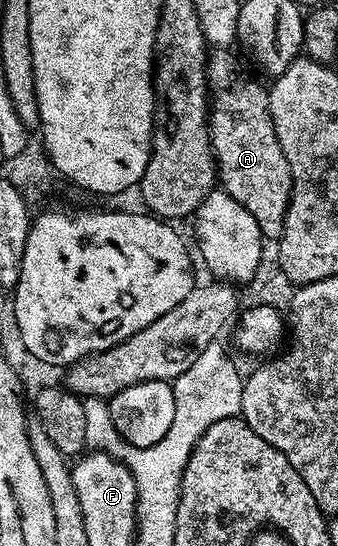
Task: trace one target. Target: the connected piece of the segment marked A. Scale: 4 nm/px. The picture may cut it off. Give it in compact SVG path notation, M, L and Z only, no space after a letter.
M229 49L210 50L205 65L205 76L209 78L209 140L213 146L213 155L217 159L217 178L227 194L235 197L235 201L239 201L239 205L243 205L243 209L247 209L247 213L255 217L262 236L266 240L276 241L283 233L283 221L293 188L291 165L287 165L287 157L283 157L283 149L279 145L279 137L271 121L266 84L252 79L241 68L240 61L233 53Z

